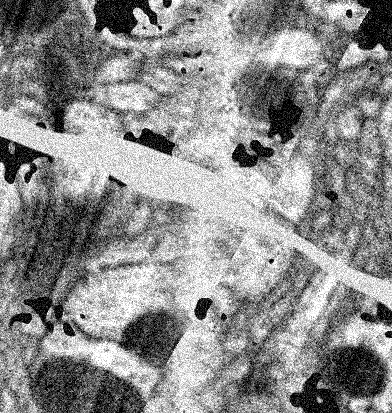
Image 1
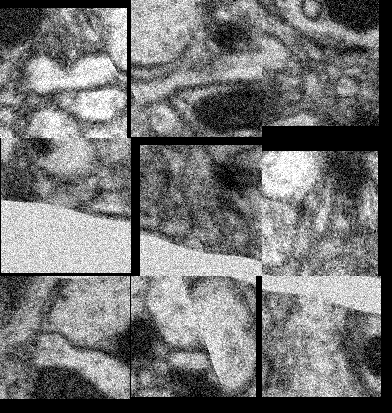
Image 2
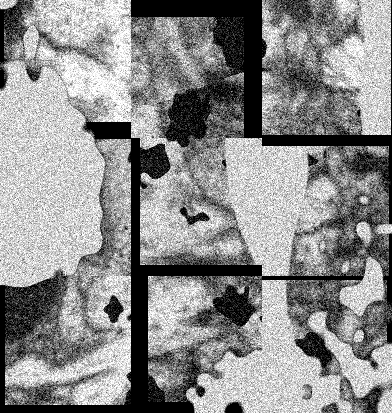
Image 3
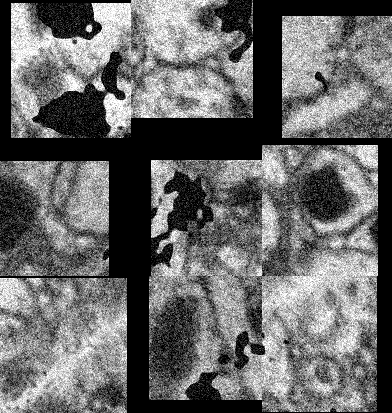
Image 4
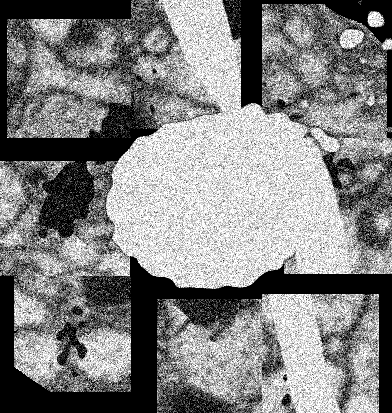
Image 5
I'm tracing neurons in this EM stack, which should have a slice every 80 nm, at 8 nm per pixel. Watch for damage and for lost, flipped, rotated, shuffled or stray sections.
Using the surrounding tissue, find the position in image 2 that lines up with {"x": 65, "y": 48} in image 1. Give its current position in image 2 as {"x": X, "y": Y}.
{"x": 42, "y": 53}

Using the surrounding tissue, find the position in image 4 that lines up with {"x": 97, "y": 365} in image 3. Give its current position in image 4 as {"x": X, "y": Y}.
{"x": 95, "y": 267}

